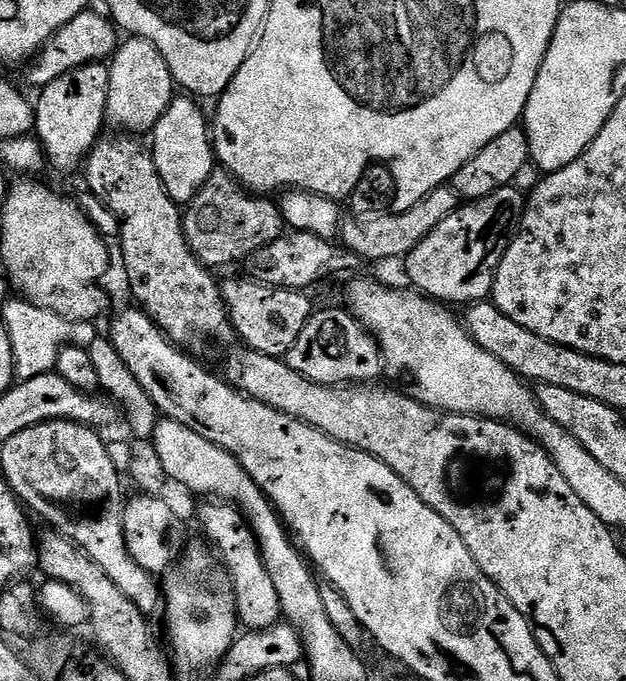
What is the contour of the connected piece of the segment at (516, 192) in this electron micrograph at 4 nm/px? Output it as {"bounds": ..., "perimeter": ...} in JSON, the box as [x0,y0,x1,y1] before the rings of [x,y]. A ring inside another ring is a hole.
{"bounds":[403,186,525,306],"perimeter":[[[515,186],[494,190],[494,194],[481,200],[461,203],[450,218],[442,218],[442,222],[438,222],[438,226],[434,226],[434,230],[403,257],[407,283],[429,300],[445,306],[487,301],[492,295],[492,283],[508,243],[520,226],[525,203],[525,193]]]}

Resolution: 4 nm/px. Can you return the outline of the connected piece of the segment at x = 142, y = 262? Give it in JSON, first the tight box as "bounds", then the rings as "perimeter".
{"bounds":[82,134,233,350],"perimeter":[[[132,134],[101,135],[82,165],[88,188],[120,219],[120,256],[137,305],[173,344],[193,350],[203,336],[233,339],[221,285],[192,253],[184,237],[181,205],[175,204],[158,178],[154,158]]]}

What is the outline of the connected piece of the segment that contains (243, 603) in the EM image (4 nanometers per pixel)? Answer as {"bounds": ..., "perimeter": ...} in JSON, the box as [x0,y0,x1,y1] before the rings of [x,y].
{"bounds":[199,499,282,630],"perimeter":[[[213,499],[211,502],[199,505],[199,520],[207,547],[222,565],[222,571],[228,583],[232,585],[237,621],[248,630],[269,628],[271,624],[277,623],[282,616],[280,599],[276,593],[274,581],[270,579],[270,573],[266,571],[266,566],[262,562],[262,554],[256,536],[245,522],[239,508],[231,502]]]}

